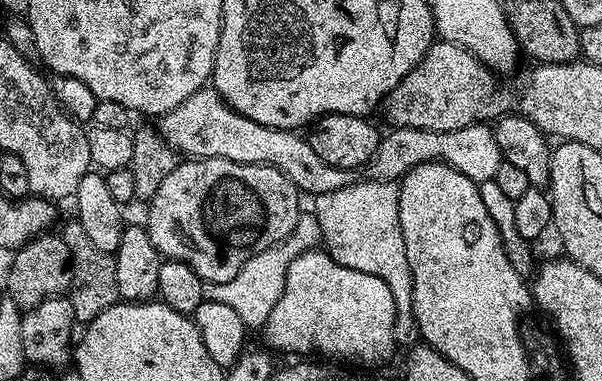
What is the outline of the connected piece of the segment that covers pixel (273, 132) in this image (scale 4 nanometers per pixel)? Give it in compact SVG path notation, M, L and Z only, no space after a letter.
M205 88L194 92L194 96L186 96L186 100L178 104L178 108L174 108L169 114L159 115L158 122L158 133L164 138L164 142L170 144L170 148L174 148L185 159L221 158L242 164L273 166L278 168L278 172L285 174L304 196L334 192L338 188L346 188L350 181L350 172L346 168L334 168L334 164L318 160L307 137L295 130L279 130L266 124L258 124L234 112L214 88Z

